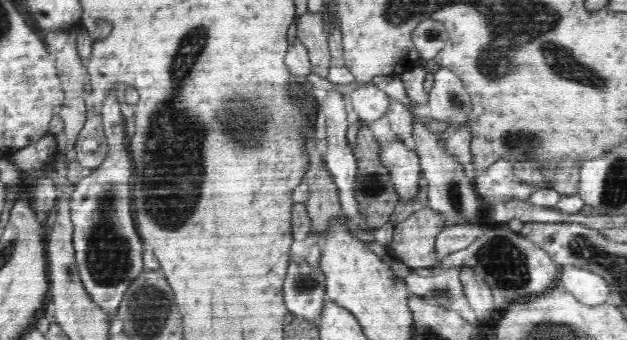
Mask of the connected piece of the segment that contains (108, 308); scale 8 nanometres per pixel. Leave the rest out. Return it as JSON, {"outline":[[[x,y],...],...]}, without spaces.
{"outline":[[[115,87],[109,89],[101,104],[103,130],[109,150],[100,167],[92,175],[82,179],[70,197],[71,220],[73,225],[73,248],[82,283],[92,301],[110,318],[110,324],[117,316],[124,292],[133,279],[144,271],[144,241],[136,235],[136,225],[132,219],[132,199],[130,199],[130,177],[132,159],[126,147],[124,117],[120,111]]]}

